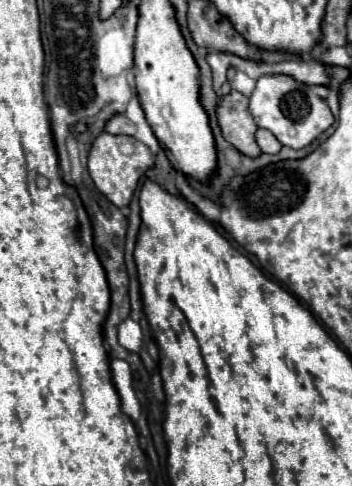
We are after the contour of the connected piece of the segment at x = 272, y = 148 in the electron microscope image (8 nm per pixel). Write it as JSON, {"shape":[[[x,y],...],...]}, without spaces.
{"shape":[[[263,128],[257,130],[257,144],[265,154],[277,154],[281,150],[279,140],[269,130],[263,130]]]}

